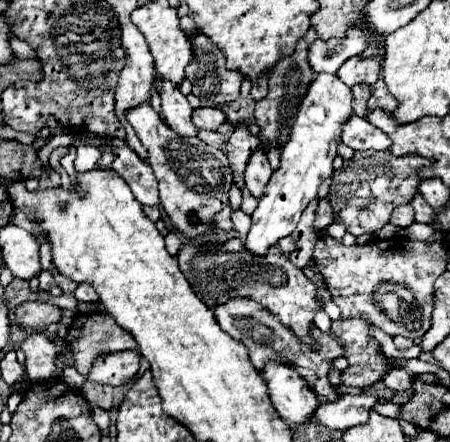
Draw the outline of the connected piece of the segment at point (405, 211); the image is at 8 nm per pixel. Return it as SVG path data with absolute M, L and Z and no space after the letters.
M403 203L403 205L395 207L389 221L391 221L393 225L397 225L397 227L407 227L407 225L411 225L411 223L415 221L415 217L413 217L413 207L411 207L409 203Z

